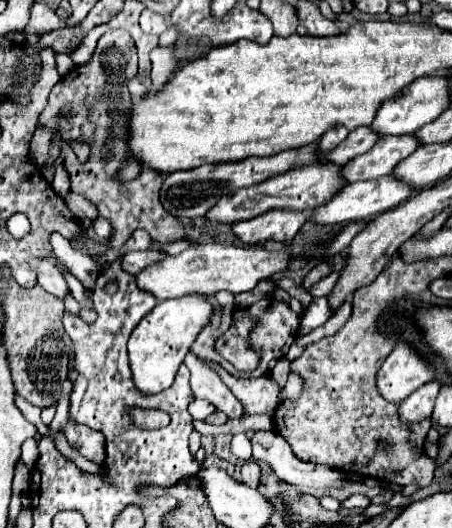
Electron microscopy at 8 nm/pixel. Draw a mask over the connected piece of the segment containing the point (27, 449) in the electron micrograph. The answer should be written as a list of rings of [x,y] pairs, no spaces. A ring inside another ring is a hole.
[[[31,439],[31,441],[25,441],[25,443],[21,445],[21,459],[23,459],[23,463],[25,463],[27,467],[33,467],[33,465],[37,463],[37,457],[39,457],[39,451],[37,451],[37,447],[33,445],[33,439]]]

